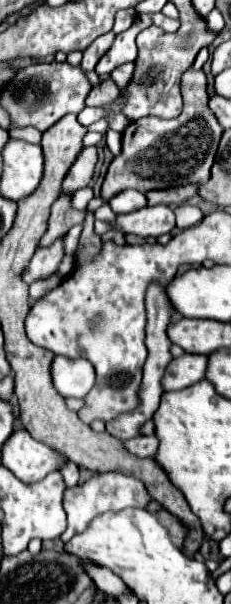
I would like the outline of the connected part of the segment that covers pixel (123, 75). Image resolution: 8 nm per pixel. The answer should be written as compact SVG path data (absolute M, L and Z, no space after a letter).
M123 63L115 71L111 71L111 79L117 83L119 89L123 89L129 83L129 79L133 75L133 69L135 69L135 63Z

